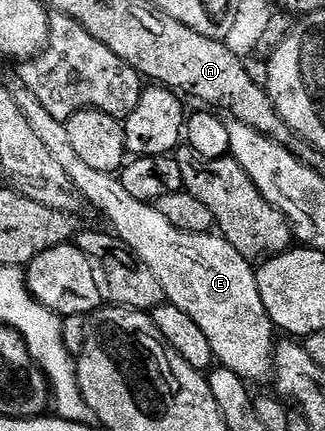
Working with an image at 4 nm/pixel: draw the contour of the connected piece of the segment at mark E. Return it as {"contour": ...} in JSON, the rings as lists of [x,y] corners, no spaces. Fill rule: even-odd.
{"contour":[[[19,90],[16,98],[20,109],[28,117],[28,123],[40,136],[40,141],[44,141],[46,148],[52,152],[52,157],[56,157],[56,161],[64,165],[64,173],[68,173],[68,177],[82,194],[83,200],[89,206],[91,203],[92,206],[99,207],[106,214],[107,221],[114,226],[111,227],[113,234],[117,235],[123,244],[137,256],[143,267],[152,269],[152,273],[164,289],[168,302],[183,310],[200,329],[203,329],[204,335],[209,339],[209,344],[212,345],[215,360],[221,366],[237,373],[248,383],[264,378],[267,380],[273,374],[276,328],[268,317],[264,301],[260,298],[258,276],[251,260],[236,253],[236,249],[232,249],[232,245],[228,245],[225,241],[214,243],[213,234],[190,235],[186,231],[177,231],[172,221],[168,221],[168,217],[164,217],[164,213],[160,213],[157,206],[136,201],[136,197],[132,197],[132,193],[124,189],[121,178],[117,174],[100,169],[88,169],[88,165],[80,161],[76,149],[72,149],[72,141],[68,138],[65,122],[52,117],[52,113],[48,113],[48,109],[44,109],[44,105],[40,105],[40,101],[36,101],[36,97],[30,91]]]}

